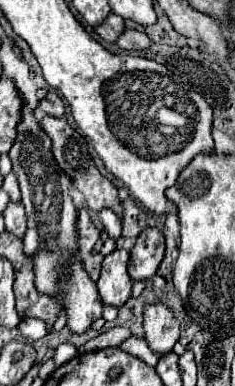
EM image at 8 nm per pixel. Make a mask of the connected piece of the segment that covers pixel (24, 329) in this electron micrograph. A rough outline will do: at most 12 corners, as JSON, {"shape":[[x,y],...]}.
{"shape":[[22,319],[18,329],[28,341],[52,331],[42,319]]}

